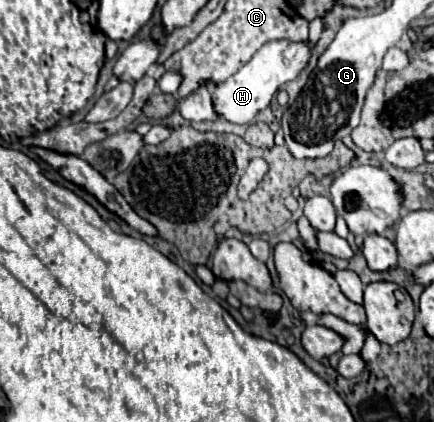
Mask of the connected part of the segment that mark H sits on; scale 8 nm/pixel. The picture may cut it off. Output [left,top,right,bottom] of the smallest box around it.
[210,40,310,124]

